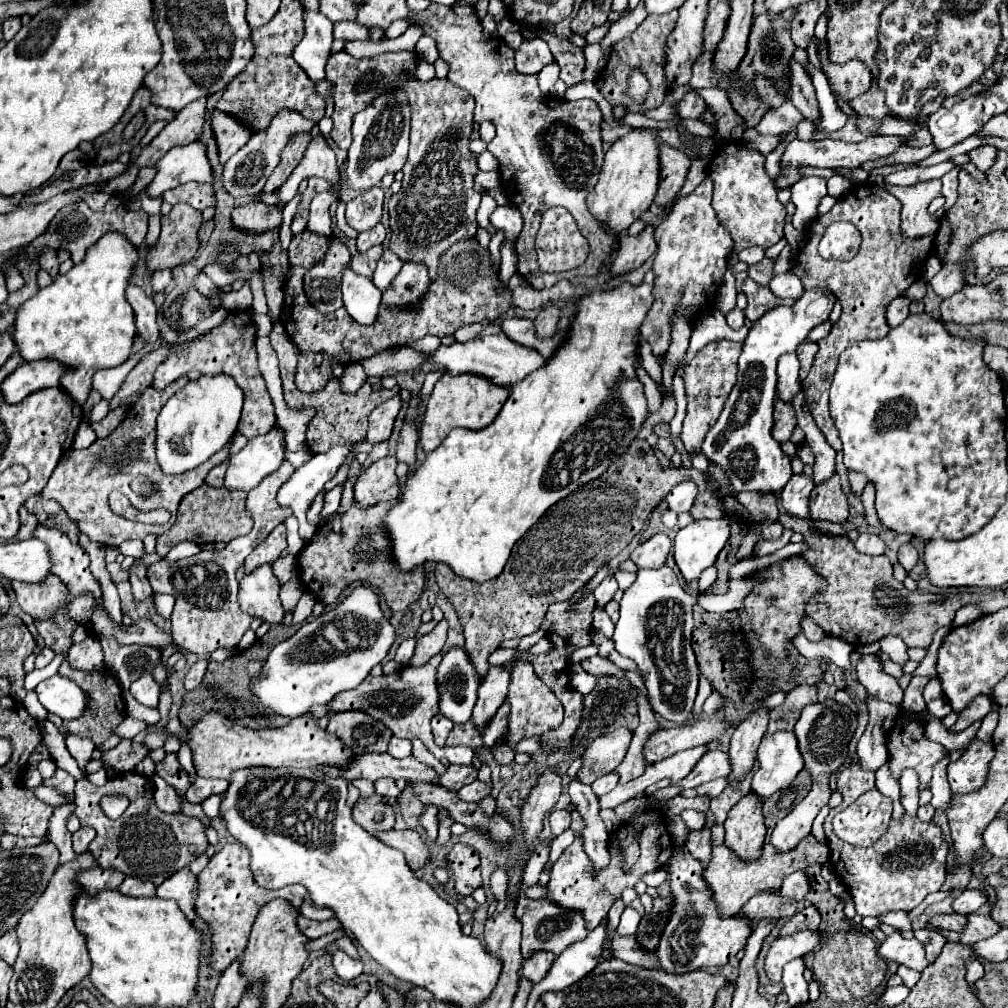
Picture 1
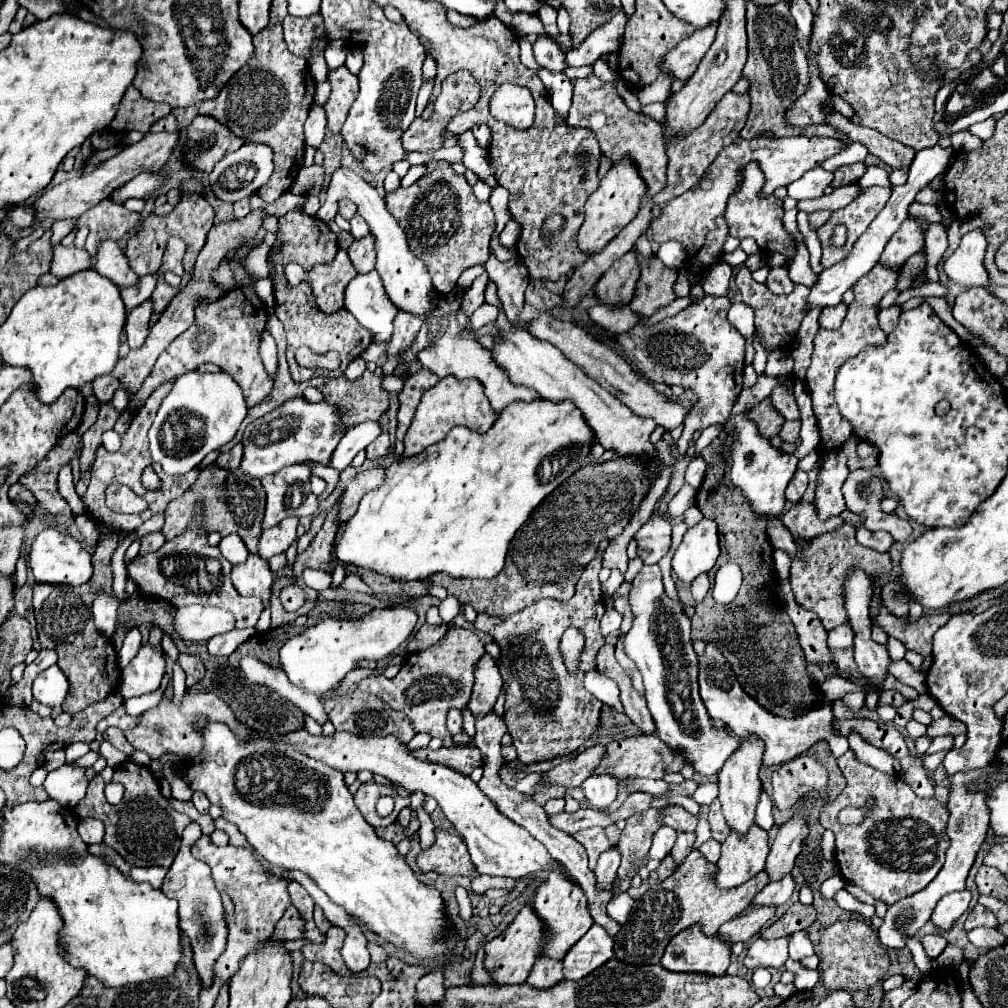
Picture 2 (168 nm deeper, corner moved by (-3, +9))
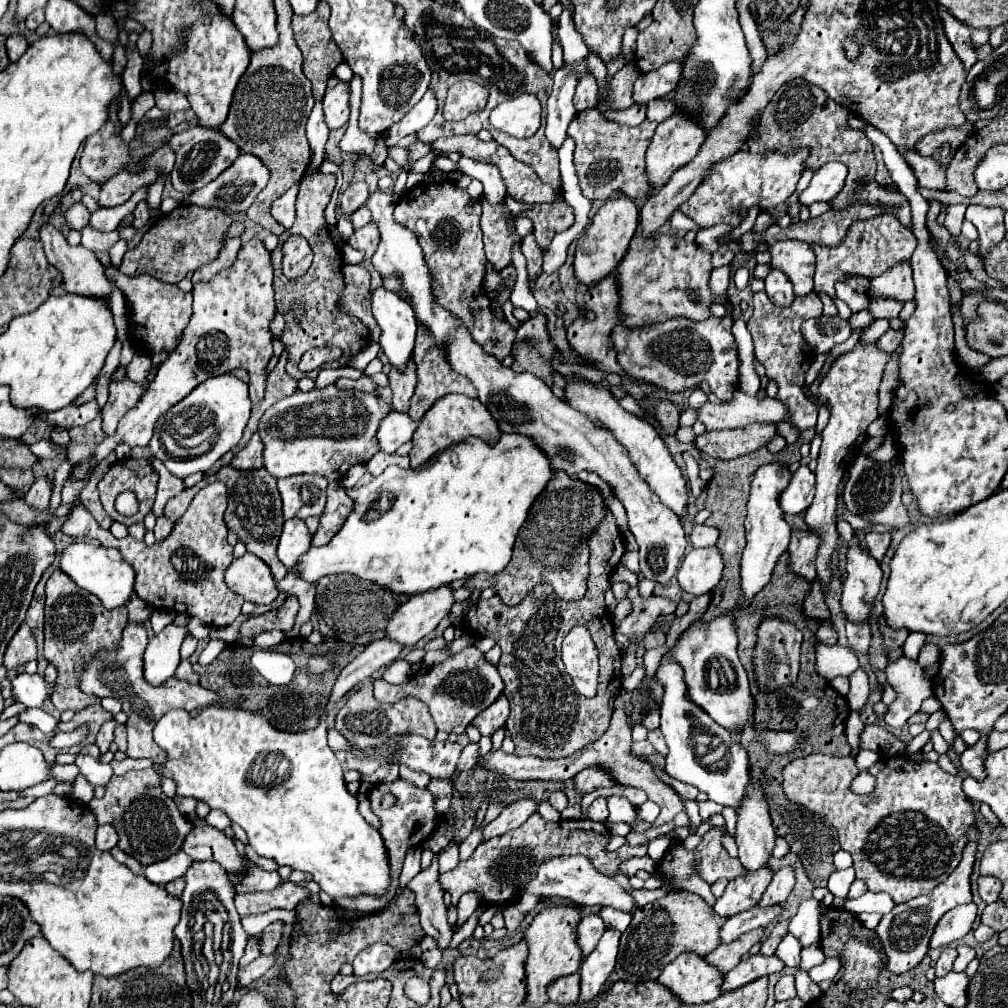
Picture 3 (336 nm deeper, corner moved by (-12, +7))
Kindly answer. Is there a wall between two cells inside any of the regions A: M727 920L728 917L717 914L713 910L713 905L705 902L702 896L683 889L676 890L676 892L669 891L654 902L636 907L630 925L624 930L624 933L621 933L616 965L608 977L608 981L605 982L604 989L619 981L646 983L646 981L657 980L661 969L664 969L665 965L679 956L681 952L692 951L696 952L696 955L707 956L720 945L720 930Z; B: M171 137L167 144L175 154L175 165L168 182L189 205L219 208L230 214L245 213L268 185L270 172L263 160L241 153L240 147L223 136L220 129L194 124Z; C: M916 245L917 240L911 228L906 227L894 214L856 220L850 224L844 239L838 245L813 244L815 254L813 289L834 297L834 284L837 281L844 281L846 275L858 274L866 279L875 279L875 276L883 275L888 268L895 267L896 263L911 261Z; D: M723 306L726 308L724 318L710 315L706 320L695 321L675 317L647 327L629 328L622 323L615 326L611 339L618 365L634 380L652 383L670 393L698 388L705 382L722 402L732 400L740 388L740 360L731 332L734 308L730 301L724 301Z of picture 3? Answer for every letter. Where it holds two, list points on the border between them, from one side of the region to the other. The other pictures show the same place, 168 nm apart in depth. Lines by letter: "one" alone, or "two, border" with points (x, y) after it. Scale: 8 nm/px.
A: one
B: two, border (241, 153), (209, 182), (182, 197)
C: one
D: one

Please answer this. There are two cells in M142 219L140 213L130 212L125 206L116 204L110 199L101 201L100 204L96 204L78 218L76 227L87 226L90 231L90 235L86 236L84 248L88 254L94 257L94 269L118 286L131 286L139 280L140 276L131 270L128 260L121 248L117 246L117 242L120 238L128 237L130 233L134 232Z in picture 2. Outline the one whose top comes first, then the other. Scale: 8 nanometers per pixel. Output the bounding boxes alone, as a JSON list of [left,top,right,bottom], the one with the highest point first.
[[76,199,142,257],[94,239,140,286]]

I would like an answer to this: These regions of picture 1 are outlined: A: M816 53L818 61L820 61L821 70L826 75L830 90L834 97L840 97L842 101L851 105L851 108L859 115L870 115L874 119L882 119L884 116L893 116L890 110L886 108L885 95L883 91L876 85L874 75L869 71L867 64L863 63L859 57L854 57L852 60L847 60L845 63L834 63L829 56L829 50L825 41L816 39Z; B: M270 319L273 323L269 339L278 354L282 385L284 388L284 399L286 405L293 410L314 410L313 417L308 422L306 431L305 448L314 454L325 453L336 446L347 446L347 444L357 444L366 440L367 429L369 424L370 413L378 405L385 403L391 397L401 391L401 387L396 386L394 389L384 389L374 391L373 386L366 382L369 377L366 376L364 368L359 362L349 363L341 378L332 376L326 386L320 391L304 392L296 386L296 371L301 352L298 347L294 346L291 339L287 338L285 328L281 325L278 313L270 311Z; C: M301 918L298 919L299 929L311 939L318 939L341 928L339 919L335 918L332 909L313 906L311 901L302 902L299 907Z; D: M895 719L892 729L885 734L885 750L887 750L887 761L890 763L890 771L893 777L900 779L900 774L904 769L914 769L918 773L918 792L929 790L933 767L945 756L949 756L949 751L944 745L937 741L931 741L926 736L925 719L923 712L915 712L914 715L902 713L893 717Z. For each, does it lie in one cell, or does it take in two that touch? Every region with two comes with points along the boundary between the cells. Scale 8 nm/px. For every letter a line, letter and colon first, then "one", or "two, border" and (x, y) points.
A: two, border (873, 80), (867, 90), (851, 104)
B: two, border (341, 378), (341, 388), (345, 392), (353, 392), (364, 382), (367, 382)
C: two, border (301, 917), (306, 916), (316, 920), (334, 918)
D: one

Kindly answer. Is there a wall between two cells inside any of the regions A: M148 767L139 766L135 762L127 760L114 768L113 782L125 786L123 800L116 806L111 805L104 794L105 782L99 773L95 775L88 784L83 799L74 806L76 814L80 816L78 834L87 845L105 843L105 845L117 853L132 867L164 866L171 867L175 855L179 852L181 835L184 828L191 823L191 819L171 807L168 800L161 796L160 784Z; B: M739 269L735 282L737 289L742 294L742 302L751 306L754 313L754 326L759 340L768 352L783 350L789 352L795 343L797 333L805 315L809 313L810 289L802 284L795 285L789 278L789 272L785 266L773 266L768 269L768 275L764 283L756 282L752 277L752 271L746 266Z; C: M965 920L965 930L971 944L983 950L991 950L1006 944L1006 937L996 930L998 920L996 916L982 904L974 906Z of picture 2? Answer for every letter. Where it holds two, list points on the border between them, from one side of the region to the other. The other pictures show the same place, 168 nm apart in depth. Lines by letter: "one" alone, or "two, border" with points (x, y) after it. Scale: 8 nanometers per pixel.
A: two, border (80, 819), (89, 816), (97, 818), (103, 825), (103, 842)
B: two, border (764, 283), (777, 295), (789, 293), (796, 285)
C: two, border (995, 928), (980, 925), (973, 927), (967, 933)

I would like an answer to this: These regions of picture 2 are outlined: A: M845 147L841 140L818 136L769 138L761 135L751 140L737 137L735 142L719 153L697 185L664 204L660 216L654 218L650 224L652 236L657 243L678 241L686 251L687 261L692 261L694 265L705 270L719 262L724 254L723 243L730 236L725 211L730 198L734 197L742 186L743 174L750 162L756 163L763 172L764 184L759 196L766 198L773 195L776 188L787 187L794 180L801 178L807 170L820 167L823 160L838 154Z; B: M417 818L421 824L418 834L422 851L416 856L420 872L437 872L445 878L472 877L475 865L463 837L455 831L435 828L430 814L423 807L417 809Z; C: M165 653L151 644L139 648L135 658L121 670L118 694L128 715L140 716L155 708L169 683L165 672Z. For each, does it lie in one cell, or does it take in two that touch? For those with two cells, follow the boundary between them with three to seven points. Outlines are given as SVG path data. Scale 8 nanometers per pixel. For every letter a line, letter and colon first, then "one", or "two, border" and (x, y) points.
A: one
B: two, border (436, 828), (434, 843), (422, 850)
C: two, border (165, 673), (162, 676), (160, 685), (154, 691), (142, 695), (134, 695), (123, 700)

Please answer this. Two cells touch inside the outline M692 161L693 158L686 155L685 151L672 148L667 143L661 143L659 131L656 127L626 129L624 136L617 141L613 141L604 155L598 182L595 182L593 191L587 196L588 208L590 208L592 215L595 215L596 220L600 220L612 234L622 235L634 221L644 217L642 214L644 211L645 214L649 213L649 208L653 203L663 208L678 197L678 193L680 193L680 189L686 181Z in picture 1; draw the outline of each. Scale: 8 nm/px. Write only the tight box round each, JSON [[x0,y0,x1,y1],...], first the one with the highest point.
[[587,127,660,235],[653,143,693,208]]

